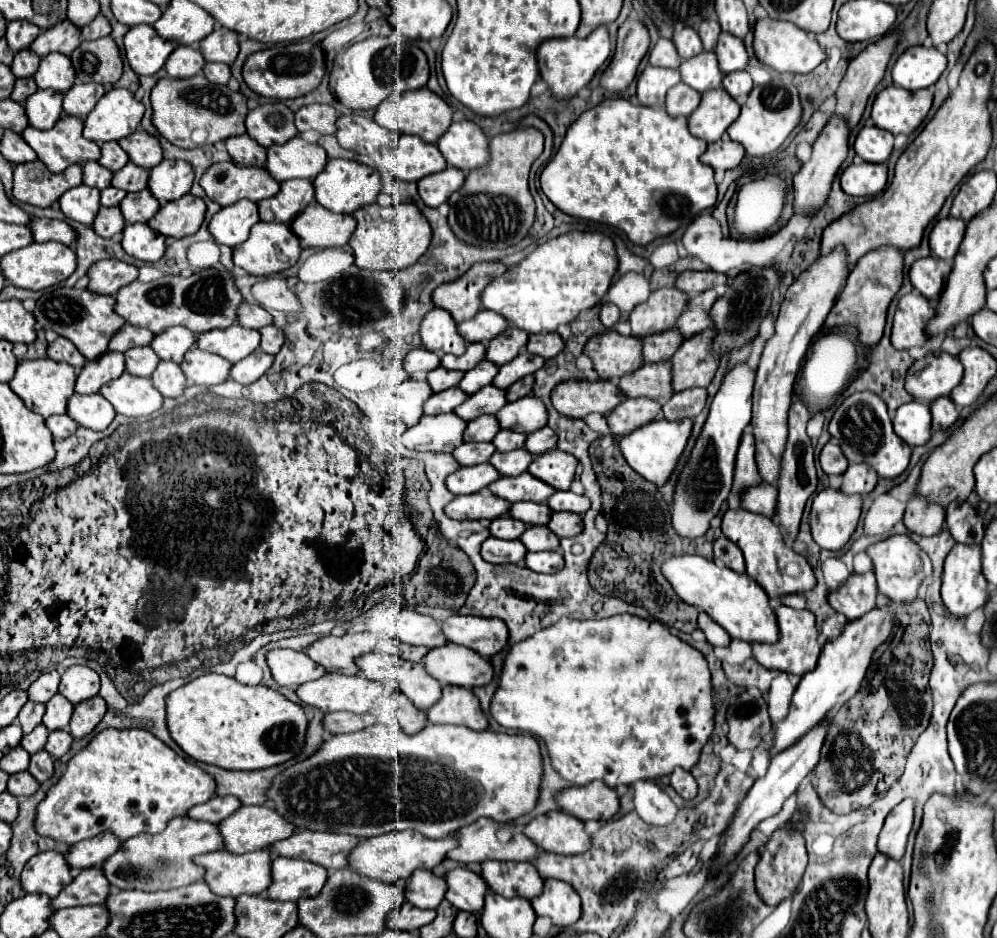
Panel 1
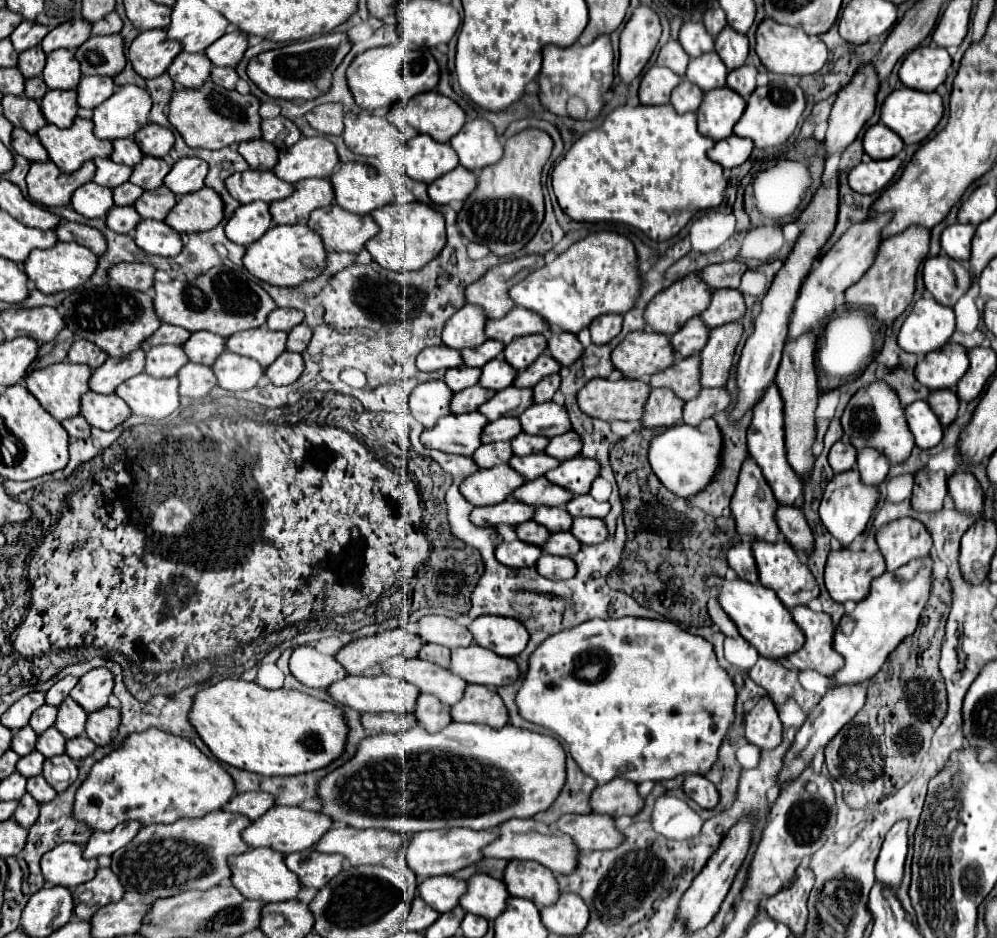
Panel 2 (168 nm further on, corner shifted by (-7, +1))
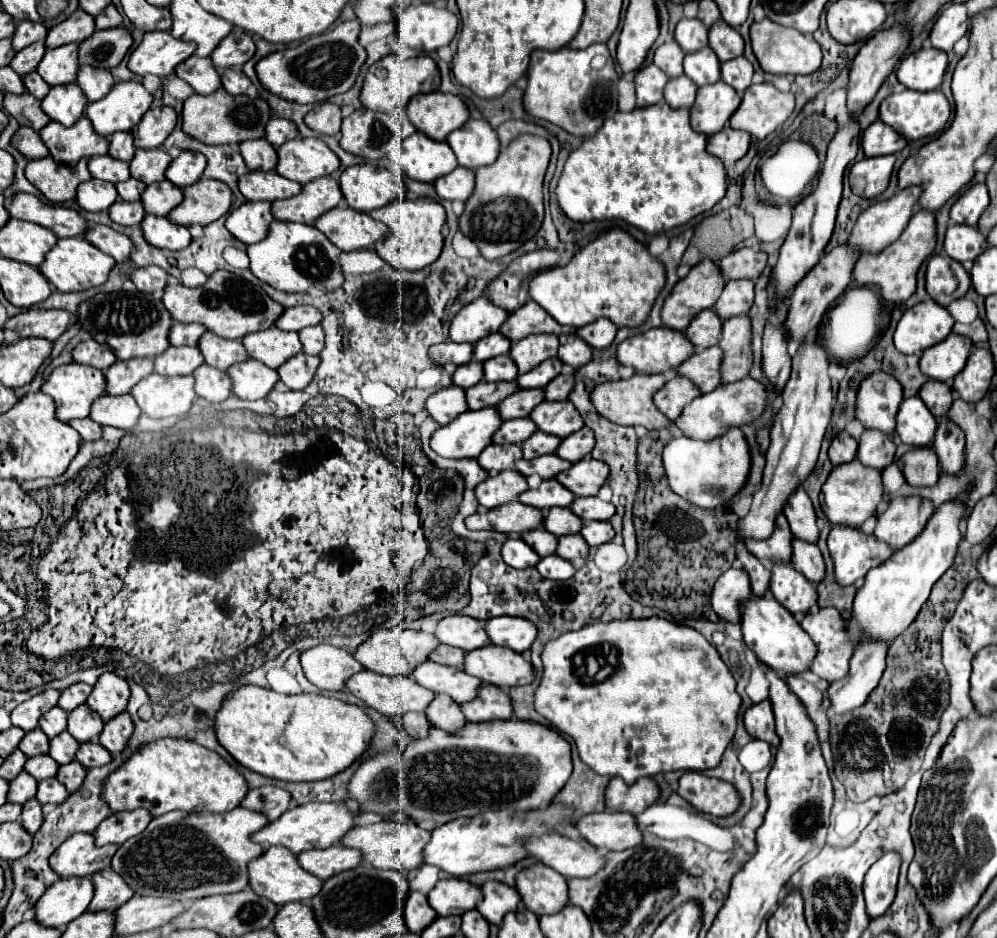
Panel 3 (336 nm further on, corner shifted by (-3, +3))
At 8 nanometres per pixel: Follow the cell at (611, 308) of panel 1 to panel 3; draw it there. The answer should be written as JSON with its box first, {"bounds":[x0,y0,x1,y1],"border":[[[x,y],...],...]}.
{"bounds":[577,319,617,349],"border":[[[597,319],[597,321],[577,329],[577,335],[595,349],[609,347],[615,339],[615,333],[617,333],[617,325],[613,325],[613,321],[609,321],[609,319]]]}

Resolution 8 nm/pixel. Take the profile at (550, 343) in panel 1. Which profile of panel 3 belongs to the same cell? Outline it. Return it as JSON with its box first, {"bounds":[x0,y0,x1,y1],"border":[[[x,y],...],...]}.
{"bounds":[559,333,591,369],"border":[[[575,333],[571,335],[561,335],[559,337],[559,359],[567,365],[571,365],[573,369],[577,369],[579,365],[585,365],[587,361],[591,361],[591,347]]]}

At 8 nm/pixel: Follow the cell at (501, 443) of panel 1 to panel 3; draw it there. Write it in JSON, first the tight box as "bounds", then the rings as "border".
{"bounds":[521,431,561,459],"border":[[[537,431],[535,435],[531,435],[529,439],[525,439],[525,441],[521,443],[523,457],[525,457],[525,459],[535,459],[535,457],[539,457],[539,455],[553,453],[553,451],[559,447],[559,441],[561,441],[561,437],[555,437],[555,435]]]}

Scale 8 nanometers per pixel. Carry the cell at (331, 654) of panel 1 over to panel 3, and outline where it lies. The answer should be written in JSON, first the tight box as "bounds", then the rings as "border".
{"bounds":[353,627,439,675],"border":[[[393,627],[393,629],[383,629],[373,633],[365,643],[357,647],[353,657],[363,665],[363,669],[379,675],[409,675],[415,669],[415,665],[419,665],[421,661],[427,661],[429,653],[437,645],[439,645],[439,639],[435,635]]]}

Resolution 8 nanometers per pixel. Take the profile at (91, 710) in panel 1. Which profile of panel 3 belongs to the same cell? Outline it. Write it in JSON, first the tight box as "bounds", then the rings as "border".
{"bounds":[99,711,133,753],"border":[[[123,711],[119,717],[111,717],[111,721],[105,721],[103,733],[99,735],[99,743],[109,751],[109,753],[119,753],[127,739],[133,733],[133,723],[127,711]]]}

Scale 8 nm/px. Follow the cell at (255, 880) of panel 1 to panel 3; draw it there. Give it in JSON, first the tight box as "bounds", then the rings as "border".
{"bounds":[247,847,321,905],"border":[[[285,847],[265,849],[255,861],[251,861],[247,865],[247,871],[249,871],[251,889],[255,893],[259,893],[259,897],[267,897],[275,905],[285,905],[289,901],[305,901],[305,899],[315,897],[321,891],[321,879],[317,879],[315,875],[303,871],[297,863],[295,853],[291,853]]]}

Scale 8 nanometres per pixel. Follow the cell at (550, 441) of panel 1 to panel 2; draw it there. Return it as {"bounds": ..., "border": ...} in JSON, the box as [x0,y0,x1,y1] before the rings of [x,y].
{"bounds":[545,431,583,461],"border":[[[569,431],[569,433],[553,437],[551,443],[547,445],[545,453],[559,459],[559,461],[567,461],[567,459],[581,455],[581,447],[583,447],[581,437],[575,431]]]}

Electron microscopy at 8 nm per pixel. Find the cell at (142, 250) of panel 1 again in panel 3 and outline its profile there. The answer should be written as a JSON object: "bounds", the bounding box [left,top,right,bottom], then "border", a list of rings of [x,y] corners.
{"bounds":[141,215,191,251],"border":[[[145,215],[141,229],[143,229],[145,241],[153,247],[159,247],[159,249],[179,251],[179,249],[185,249],[191,243],[189,229],[171,223],[167,217]]]}

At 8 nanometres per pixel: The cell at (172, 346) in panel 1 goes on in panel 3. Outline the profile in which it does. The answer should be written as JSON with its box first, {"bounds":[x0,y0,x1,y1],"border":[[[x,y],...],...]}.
{"bounds":[199,333,249,371],"border":[[[203,333],[203,337],[199,339],[199,351],[203,353],[203,359],[207,365],[217,367],[221,371],[225,371],[227,367],[231,367],[237,361],[245,361],[249,359],[247,351],[243,349],[241,341],[233,341],[233,339],[225,339],[219,337],[215,333]]]}

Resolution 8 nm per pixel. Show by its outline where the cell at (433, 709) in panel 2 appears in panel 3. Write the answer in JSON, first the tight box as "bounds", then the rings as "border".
{"bounds":[425,695,465,731],"border":[[[437,695],[431,705],[425,709],[427,719],[431,721],[433,727],[445,729],[445,731],[455,731],[465,725],[465,717],[455,701],[445,695]]]}

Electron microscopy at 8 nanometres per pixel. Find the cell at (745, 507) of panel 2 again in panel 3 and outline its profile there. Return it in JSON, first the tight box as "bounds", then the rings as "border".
{"bounds":[743,513,791,563],"border":[[[783,513],[775,519],[775,529],[769,539],[765,541],[755,541],[755,539],[743,539],[743,545],[761,561],[765,563],[779,563],[779,561],[789,561],[791,557],[791,531],[787,525],[787,519]]]}

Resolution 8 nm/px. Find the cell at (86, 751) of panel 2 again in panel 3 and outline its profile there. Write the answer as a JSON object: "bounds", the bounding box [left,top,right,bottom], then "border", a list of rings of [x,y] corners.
{"bounds":[75,741,111,767],"border":[[[87,741],[79,745],[79,753],[75,753],[75,759],[83,765],[83,767],[99,767],[111,761],[111,753],[107,749],[103,749],[97,741]]]}

